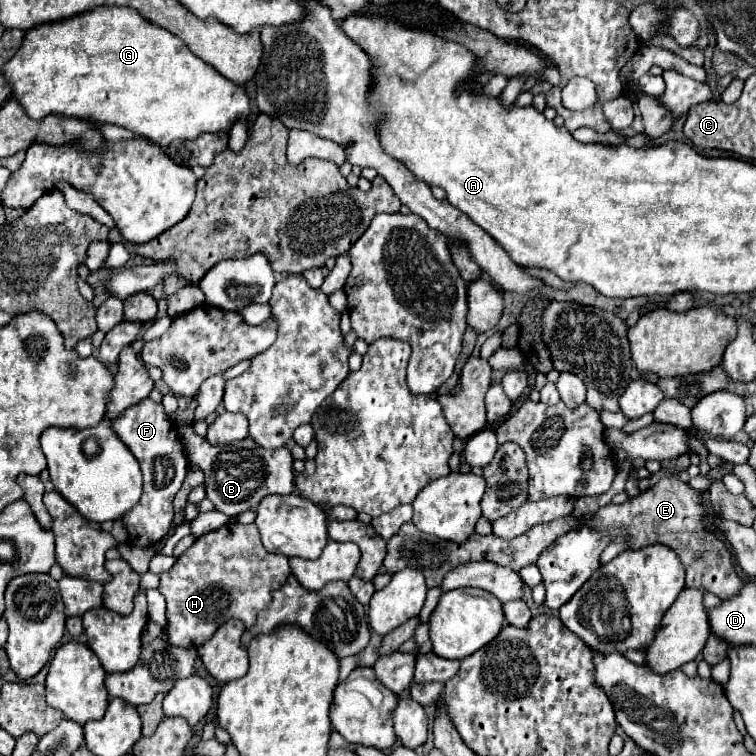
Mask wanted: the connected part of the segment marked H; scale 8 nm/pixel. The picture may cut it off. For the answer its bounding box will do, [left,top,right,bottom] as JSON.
[159,521,291,647]

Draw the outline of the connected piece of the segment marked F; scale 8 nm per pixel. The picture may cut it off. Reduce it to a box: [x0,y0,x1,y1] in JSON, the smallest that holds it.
[109,399,189,547]

